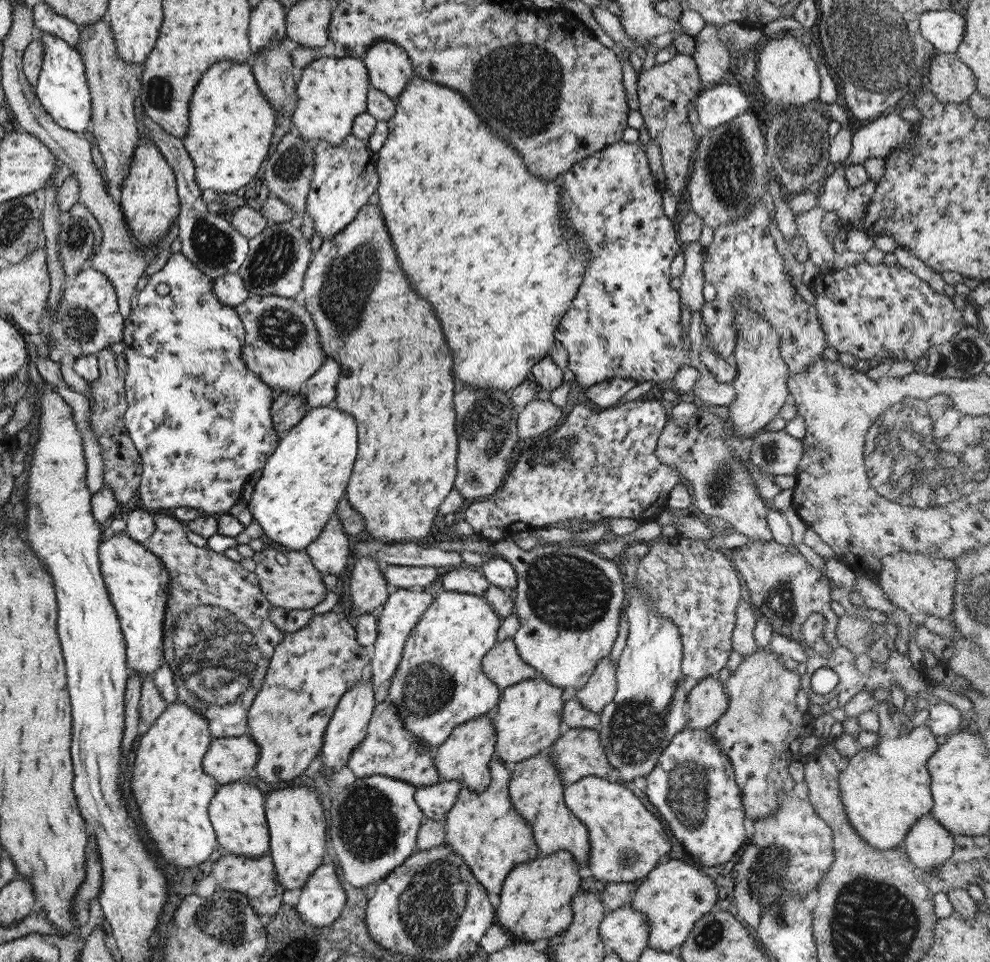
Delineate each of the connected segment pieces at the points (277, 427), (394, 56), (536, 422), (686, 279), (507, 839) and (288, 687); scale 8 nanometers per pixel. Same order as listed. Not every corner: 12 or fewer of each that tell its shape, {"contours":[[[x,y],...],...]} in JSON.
{"contours":[[[301,393],[274,396],[270,415],[283,433],[306,413]],[[385,39],[362,56],[370,87],[395,100],[415,74]],[[534,398],[518,411],[517,442],[547,432],[561,418],[549,399]],[[699,242],[681,249],[684,267],[678,298],[689,309],[700,312],[702,251]],[[510,767],[483,792],[461,787],[444,842],[487,894],[539,856],[512,807]],[[338,608],[284,633],[247,710],[267,784],[302,774],[369,661]]]}

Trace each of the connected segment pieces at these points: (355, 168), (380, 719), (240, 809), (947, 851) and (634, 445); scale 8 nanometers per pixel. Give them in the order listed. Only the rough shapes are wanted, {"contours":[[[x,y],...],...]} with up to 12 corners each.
{"contours":[[[366,139],[313,143],[304,208],[325,240],[379,178]],[[376,703],[346,765],[415,788],[440,776],[393,703]],[[253,783],[217,787],[207,807],[232,855],[269,852],[264,798]],[[929,813],[902,840],[926,873],[952,853],[952,834]],[[576,404],[465,508],[490,542],[576,518],[653,520],[668,409]]]}

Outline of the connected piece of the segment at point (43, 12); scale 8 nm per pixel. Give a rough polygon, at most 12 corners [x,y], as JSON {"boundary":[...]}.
{"boundary":[[43,1],[33,7],[34,31],[59,37],[76,48],[78,28],[51,12]]}

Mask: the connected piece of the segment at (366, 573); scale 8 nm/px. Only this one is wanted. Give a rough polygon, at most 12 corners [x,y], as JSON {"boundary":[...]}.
{"boundary":[[373,557],[355,559],[349,576],[354,610],[377,618],[389,596]]}

